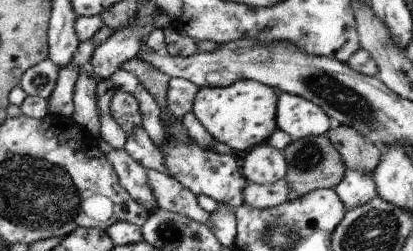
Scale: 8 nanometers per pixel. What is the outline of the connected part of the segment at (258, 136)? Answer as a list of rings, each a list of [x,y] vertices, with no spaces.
[[[241,79],[226,87],[205,87],[196,96],[192,113],[216,141],[227,144],[235,152],[247,152],[266,143],[279,128],[276,106],[279,93],[265,83],[253,79]]]

